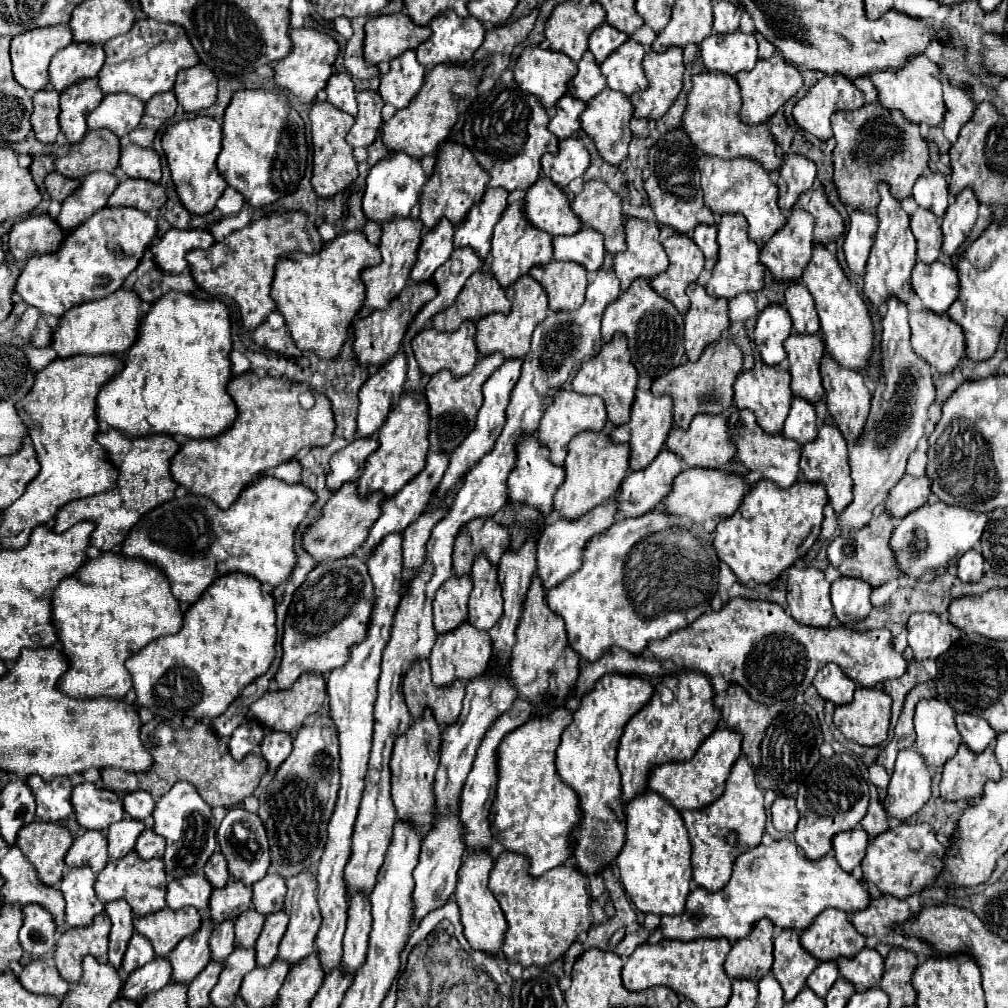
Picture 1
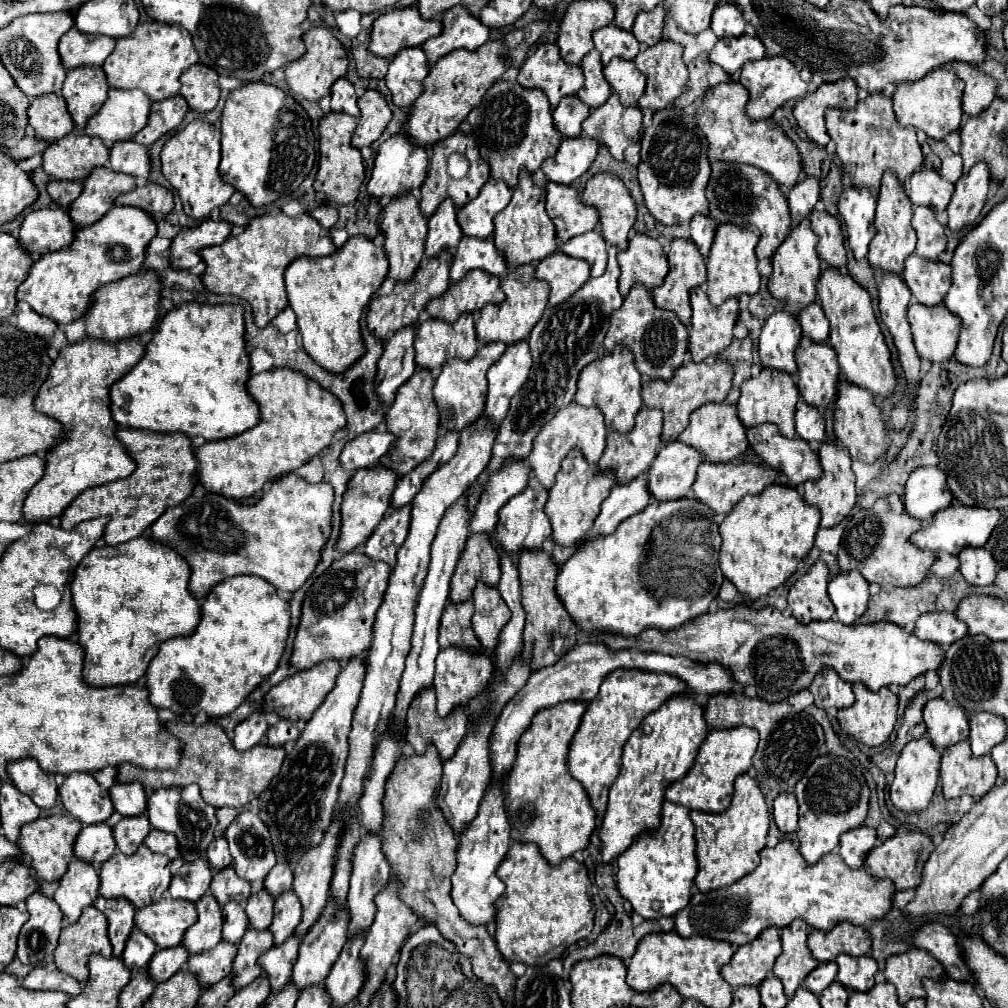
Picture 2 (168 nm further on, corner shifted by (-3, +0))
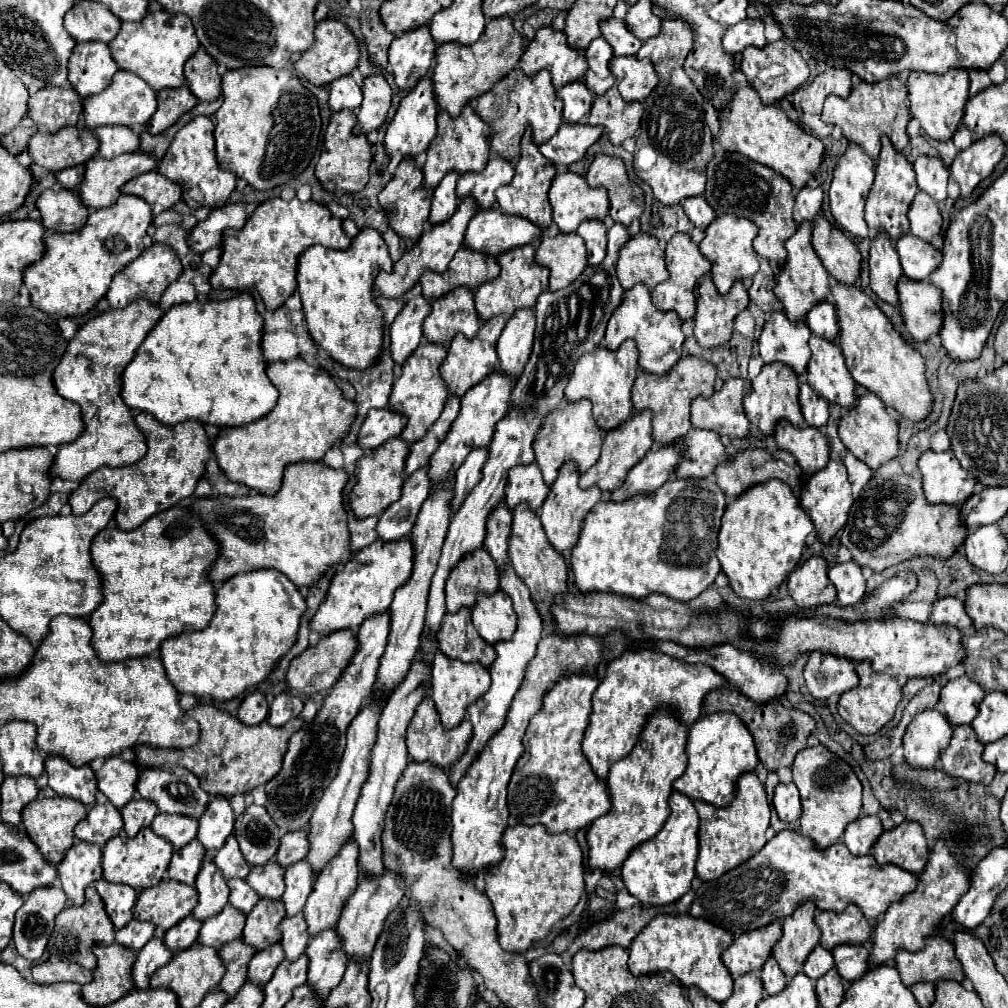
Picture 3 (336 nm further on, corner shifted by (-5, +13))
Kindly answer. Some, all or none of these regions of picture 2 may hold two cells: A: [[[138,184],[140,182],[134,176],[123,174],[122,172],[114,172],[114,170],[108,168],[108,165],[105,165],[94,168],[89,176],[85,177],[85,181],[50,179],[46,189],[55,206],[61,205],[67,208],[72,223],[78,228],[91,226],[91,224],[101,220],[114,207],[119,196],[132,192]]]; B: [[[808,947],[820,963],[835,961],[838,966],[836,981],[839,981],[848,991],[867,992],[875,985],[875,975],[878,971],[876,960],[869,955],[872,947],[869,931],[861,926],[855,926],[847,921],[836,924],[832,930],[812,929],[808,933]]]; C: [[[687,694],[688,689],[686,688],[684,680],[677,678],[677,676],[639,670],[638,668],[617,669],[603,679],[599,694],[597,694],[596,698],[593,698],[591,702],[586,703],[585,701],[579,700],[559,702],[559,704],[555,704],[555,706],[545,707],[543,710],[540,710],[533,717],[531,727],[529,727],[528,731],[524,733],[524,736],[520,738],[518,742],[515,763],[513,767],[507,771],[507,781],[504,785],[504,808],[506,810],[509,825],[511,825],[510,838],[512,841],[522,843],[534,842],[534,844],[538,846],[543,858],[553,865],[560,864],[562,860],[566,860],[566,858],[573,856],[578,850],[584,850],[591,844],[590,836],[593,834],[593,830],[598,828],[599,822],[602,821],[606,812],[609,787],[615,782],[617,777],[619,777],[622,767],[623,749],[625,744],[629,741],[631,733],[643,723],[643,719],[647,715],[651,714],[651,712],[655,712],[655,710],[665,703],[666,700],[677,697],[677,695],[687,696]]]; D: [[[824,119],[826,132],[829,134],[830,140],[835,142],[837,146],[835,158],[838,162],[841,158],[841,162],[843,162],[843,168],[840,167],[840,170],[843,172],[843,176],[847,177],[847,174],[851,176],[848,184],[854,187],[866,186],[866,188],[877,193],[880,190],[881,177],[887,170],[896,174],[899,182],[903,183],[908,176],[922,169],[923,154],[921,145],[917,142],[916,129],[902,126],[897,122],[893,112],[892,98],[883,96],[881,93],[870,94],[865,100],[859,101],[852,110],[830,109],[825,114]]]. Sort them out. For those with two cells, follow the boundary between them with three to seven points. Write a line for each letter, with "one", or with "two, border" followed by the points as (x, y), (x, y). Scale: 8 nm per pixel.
A: two, border (82, 181), (80, 193), (67, 209)
B: two, border (868, 954), (854, 956), (841, 953), (833, 960)
C: two, border (588, 703), (569, 745), (567, 767), (569, 772), (586, 791), (588, 800), (599, 821)
D: one

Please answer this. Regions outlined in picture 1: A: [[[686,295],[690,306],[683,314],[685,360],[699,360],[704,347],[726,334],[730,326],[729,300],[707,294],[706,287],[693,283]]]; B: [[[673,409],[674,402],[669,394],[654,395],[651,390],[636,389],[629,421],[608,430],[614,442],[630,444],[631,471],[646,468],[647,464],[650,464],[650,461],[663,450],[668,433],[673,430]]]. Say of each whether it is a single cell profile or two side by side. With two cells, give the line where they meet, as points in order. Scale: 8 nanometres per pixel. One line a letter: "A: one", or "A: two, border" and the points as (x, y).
A: one
B: one

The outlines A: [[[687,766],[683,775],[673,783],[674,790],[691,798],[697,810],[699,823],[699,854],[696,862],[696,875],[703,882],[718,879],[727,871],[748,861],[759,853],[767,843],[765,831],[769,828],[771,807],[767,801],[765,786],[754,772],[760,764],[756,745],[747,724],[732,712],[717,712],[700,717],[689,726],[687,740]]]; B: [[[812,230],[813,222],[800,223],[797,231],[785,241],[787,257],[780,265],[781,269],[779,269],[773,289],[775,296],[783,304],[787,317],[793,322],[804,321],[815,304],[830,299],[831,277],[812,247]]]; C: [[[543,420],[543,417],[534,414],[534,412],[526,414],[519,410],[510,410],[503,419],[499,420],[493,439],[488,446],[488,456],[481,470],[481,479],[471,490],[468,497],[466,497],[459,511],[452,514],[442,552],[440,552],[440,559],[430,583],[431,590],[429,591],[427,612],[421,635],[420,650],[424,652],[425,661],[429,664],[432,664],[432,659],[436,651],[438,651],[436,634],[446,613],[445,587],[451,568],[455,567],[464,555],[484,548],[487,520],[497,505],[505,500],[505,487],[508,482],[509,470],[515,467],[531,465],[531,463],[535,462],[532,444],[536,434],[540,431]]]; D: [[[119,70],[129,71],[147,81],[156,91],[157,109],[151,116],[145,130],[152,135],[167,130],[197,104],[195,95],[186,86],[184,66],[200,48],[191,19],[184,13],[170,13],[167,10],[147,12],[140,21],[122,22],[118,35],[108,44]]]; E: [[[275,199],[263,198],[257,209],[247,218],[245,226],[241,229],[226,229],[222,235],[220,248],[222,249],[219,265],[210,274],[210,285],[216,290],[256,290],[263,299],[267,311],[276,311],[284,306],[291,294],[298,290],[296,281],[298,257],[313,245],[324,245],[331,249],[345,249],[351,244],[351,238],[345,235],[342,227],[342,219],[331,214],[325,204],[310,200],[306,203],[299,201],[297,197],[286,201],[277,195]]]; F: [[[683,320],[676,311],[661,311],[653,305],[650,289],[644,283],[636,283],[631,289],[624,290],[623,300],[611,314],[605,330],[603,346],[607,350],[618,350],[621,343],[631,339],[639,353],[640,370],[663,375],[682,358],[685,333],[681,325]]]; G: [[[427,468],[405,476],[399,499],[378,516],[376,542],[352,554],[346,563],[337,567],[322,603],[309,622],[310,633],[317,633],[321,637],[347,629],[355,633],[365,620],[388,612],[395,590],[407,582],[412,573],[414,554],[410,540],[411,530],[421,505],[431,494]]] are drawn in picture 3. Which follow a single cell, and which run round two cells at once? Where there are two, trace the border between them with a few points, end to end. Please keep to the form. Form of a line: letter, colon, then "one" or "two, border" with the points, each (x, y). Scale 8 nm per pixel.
A: two, border (753, 771), (747, 770), (738, 778), (728, 805), (716, 806), (698, 799), (694, 802)
B: one
C: one
D: two, border (185, 86), (166, 87), (156, 92)
E: one
F: one
G: two, border (377, 538), (386, 541), (398, 540), (403, 537), (409, 538)

